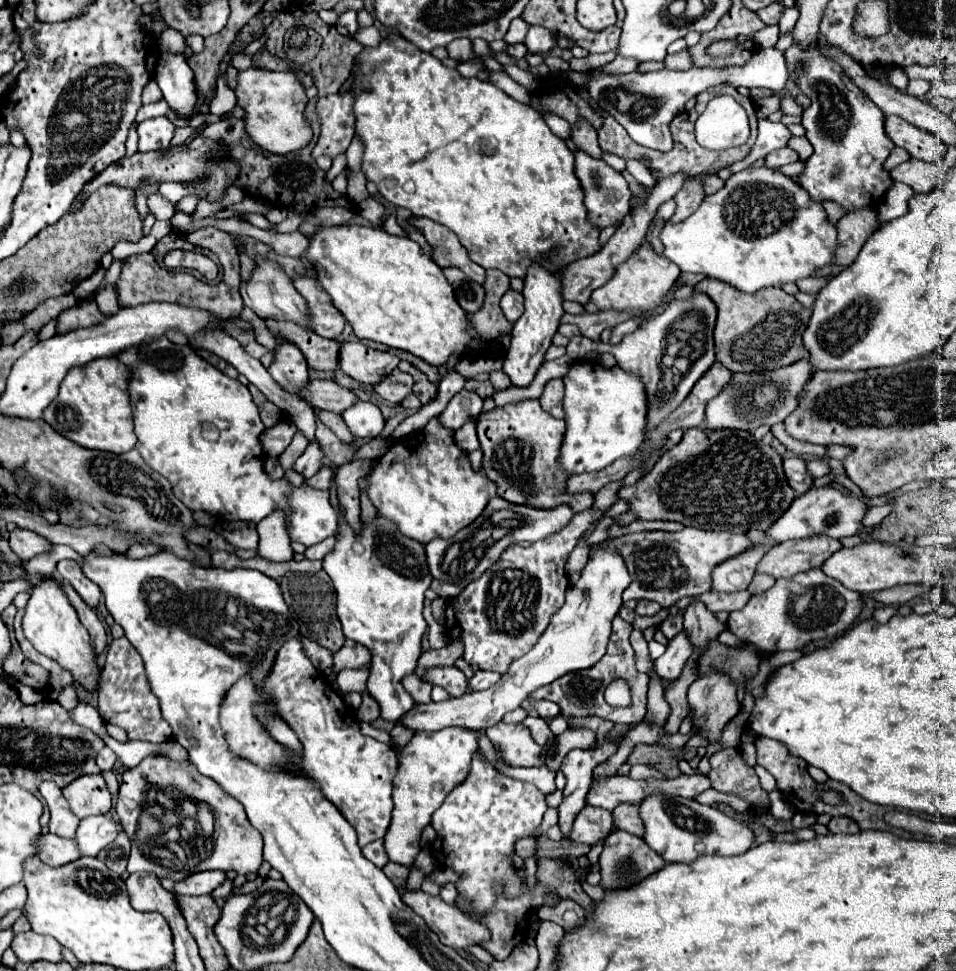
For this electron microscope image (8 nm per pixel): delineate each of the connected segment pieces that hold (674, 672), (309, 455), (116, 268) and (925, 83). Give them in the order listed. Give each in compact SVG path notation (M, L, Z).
M681 630L679 634L675 634L669 640L667 652L655 660L655 672L661 678L675 680L681 676L681 670L691 654L693 654L693 642L691 642L689 634L685 630Z
M313 440L313 444L307 444L305 452L297 458L295 462L295 470L301 472L305 478L311 478L321 466L323 466L323 450L319 446L319 440Z
M113 260L111 262L111 266L109 266L109 270L107 270L107 278L103 280L103 284L101 286L105 286L105 284L115 284L117 282L117 278L119 278L119 274L121 274L121 264L123 264L125 260Z
M911 80L907 86L907 92L911 96L923 96L931 90L931 82L929 80Z

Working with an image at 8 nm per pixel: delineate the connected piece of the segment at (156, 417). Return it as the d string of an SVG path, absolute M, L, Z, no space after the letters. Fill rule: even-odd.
M161 336L155 342L131 346L125 352L119 352L115 358L123 362L131 372L127 390L135 416L135 448L155 472L159 472L171 482L173 492L185 506L189 506L191 510L205 510L221 516L227 514L227 520L249 522L259 522L263 520L263 516L269 516L273 508L281 508L285 512L289 536L293 542L313 546L329 536L335 536L337 514L329 504L327 490L313 490L305 484L293 488L285 480L271 480L263 472L263 460L257 460L263 456L257 436L265 426L259 420L259 410L253 404L247 386L243 386L239 380L231 380L215 366L205 362L189 344L173 344L167 336Z

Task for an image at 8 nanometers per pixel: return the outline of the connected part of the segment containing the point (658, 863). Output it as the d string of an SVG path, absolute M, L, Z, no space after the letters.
M613 830L603 844L603 852L599 856L599 866L601 866L601 882L599 886L609 892L609 890L625 890L631 888L639 882L643 882L645 878L649 878L651 874L655 874L657 870L661 870L665 866L665 860L661 856L657 856L657 852L653 852L645 840L625 832L625 830Z

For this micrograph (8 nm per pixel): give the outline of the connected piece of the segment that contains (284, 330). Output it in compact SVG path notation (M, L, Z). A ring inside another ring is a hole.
M267 318L265 324L273 336L281 336L281 340L287 340L297 346L303 352L309 368L337 370L337 340L327 340L297 324L285 324L271 318Z

